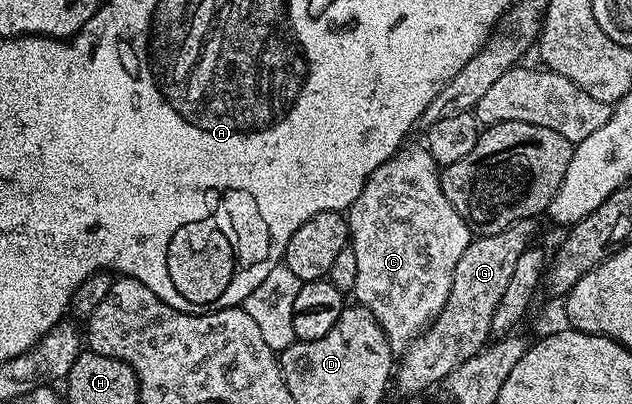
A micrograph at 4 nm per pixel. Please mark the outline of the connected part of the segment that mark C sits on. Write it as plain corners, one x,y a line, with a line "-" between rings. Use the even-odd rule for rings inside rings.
410,146
402,147
392,160
388,160
386,164
379,166
365,179
365,185
359,194
359,198
355,198
355,202
347,210
349,244
355,250
356,259
356,277
352,295
354,297
357,296
356,303
360,305
360,307
371,310
371,314
377,319
376,325
383,333
388,347
390,344
390,346
397,351
397,354
404,353
405,349
433,323
433,319
443,310
443,306
451,294
451,282
455,274
455,262
459,262
459,258
463,258
463,250
467,250
471,239
471,225
458,214
455,210
455,206
451,206
447,194
441,189
441,172
439,171
439,165
431,158
428,147
409,147

